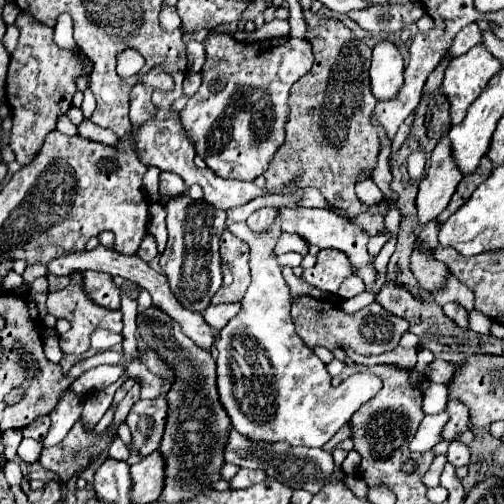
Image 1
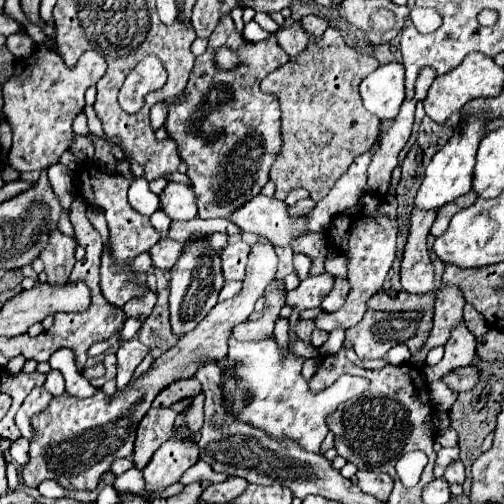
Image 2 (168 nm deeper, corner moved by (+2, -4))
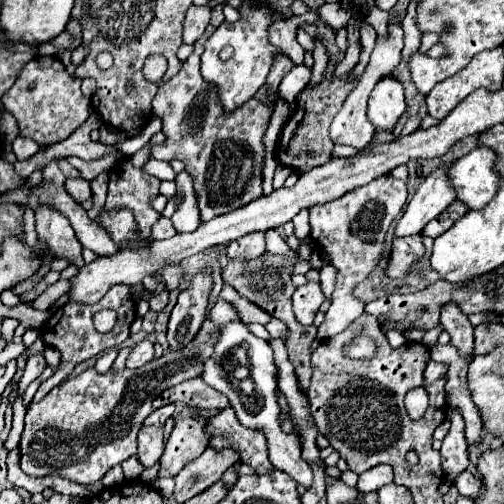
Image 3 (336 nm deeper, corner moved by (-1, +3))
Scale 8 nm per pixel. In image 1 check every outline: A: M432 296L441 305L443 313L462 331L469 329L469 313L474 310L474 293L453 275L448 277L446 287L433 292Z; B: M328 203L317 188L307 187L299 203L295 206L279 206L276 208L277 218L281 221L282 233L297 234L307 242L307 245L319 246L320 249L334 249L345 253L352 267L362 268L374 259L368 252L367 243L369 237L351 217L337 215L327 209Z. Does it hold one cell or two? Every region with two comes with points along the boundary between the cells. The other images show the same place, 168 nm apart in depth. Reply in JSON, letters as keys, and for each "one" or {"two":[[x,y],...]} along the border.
{"A":{"two":[[441,306],[449,301],[453,301],[469,312]]},"B":{"two":[[298,204],[309,207],[324,207],[326,209]]}}

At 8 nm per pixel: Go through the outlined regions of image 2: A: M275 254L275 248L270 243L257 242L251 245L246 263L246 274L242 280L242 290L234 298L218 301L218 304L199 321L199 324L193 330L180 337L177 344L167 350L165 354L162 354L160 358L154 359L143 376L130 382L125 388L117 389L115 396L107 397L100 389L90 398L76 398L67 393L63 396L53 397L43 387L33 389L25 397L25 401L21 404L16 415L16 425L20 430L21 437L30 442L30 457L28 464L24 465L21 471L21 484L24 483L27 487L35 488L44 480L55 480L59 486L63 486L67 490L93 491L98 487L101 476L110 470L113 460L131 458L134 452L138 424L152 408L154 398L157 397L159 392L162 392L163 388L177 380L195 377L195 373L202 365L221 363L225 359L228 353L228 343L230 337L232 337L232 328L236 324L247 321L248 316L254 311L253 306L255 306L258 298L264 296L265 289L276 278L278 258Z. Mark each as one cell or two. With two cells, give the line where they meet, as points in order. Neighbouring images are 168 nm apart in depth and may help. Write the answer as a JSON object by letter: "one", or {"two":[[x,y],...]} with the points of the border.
{"A":{"two":[[53,397],[46,408],[30,420],[36,432],[30,442]]}}

